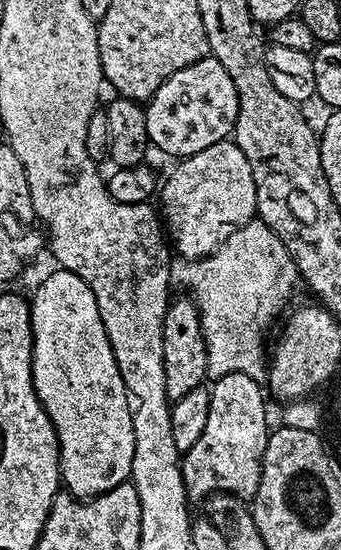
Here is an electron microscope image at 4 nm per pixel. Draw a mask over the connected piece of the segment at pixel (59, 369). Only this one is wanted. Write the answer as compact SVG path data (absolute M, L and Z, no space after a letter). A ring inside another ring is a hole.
M56 269L53 275L48 275L36 287L36 292L30 295L32 309L32 380L38 401L42 409L50 417L56 430L58 445L60 446L60 478L67 494L76 498L92 498L95 495L114 489L118 485L129 482L134 465L134 421L132 420L132 405L128 397L128 390L122 381L122 373L118 373L118 361L114 361L114 349L110 349L110 337L106 337L106 329L102 325L102 313L98 313L98 301L94 293L90 293L90 285L82 281L74 273L63 269Z

